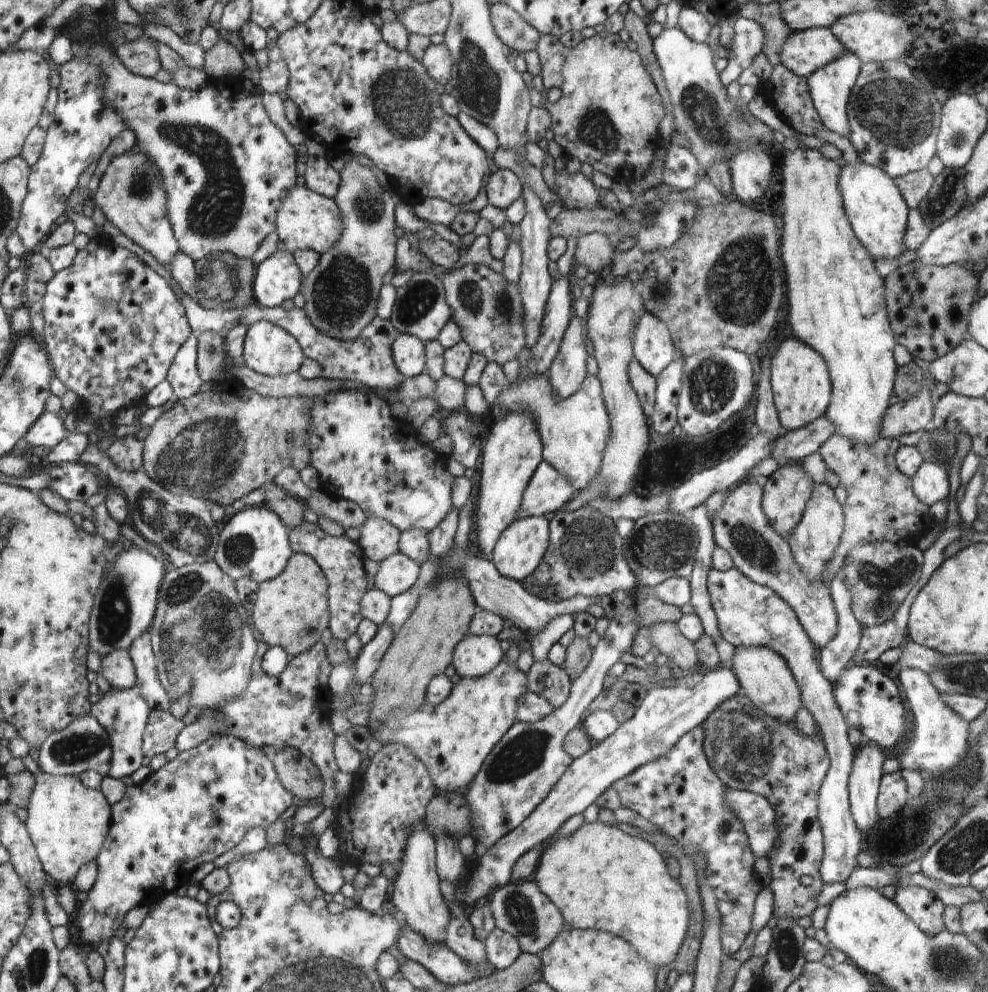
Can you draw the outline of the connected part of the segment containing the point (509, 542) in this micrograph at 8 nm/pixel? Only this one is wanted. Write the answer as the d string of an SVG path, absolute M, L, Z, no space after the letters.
M545 516L514 519L496 541L491 561L496 570L506 578L520 582L529 580L537 566L544 560L549 548L549 518Z

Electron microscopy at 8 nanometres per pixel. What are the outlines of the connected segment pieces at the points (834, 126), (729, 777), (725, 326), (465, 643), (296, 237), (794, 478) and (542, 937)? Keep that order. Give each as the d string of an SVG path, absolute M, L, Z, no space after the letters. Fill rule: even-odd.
M847 52L824 69L818 69L816 73L807 78L813 105L823 122L823 126L841 137L848 137L851 131L847 117L847 104L861 66L862 63L857 59L857 56L854 53Z
M740 693L729 701L717 706L703 722L706 736L703 738L703 749L708 764L718 778L730 789L750 791L763 796L772 805L777 816L779 840L772 855L768 858L770 876L769 887L772 889L773 915L776 918L812 916L819 907L816 903L822 891L822 879L819 873L823 859L823 834L817 815L818 797L821 784L829 770L829 753L825 749L820 732L812 737L802 734L794 726L781 723L778 719L760 710L746 695ZM802 876L810 876L812 884L803 886Z
M731 198L724 204L699 208L693 228L670 249L661 252L643 251L638 247L624 252L614 250L609 272L615 277L626 277L630 272L640 276L647 312L657 315L669 327L684 357L716 347L730 347L756 356L774 328L784 292L784 264L778 252L781 240L776 236L774 220L760 209Z
M465 634L454 649L455 672L461 677L479 677L489 673L502 658L500 642L495 636Z
M298 187L286 191L285 198L277 214L277 230L279 238L286 244L287 251L295 253L310 249L319 255L326 253L342 238L345 224L337 202L326 195L311 191L308 187Z
M791 462L790 465L784 465L783 467L779 466L776 472L768 477L768 481L763 487L764 500L761 503L764 507L766 519L783 539L788 540L795 532L796 524L801 522L805 506L812 496L814 485L813 479L804 472L798 462Z
M534 880L510 881L494 892L490 903L496 927L511 934L519 942L522 953L539 955L566 928L558 907L537 886Z

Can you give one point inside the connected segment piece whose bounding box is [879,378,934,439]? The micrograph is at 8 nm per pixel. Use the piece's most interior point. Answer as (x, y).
(903, 417)

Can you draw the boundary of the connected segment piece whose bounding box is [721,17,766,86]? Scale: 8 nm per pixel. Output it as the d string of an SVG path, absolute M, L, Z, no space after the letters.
M736 18L732 41L724 50L728 64L722 70L721 77L726 86L732 81L743 81L750 77L752 60L762 52L765 35L764 29L756 21Z

